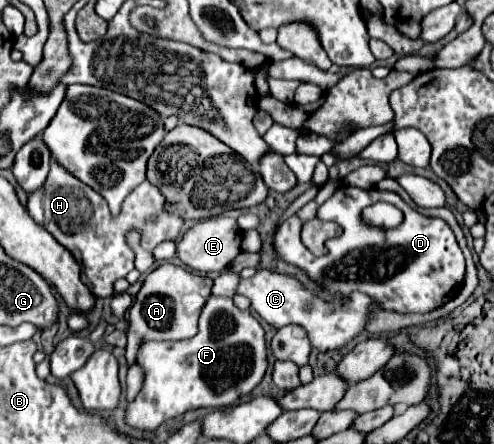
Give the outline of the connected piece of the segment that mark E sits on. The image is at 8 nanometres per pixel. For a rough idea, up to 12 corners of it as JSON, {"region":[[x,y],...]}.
{"region":[[214,216],[176,240],[196,272],[222,272],[240,254],[234,218]]}

